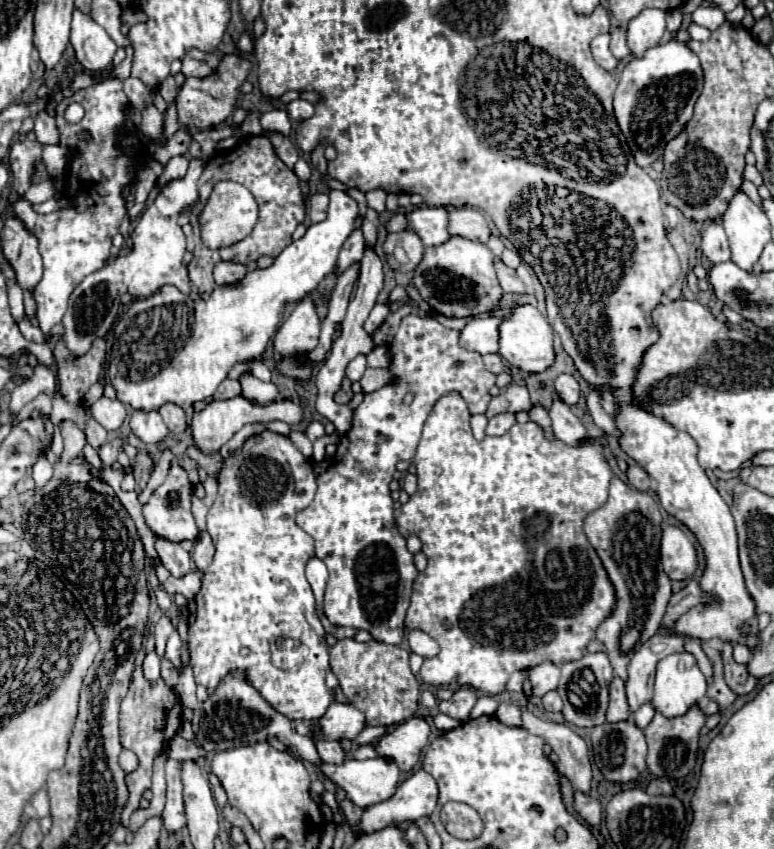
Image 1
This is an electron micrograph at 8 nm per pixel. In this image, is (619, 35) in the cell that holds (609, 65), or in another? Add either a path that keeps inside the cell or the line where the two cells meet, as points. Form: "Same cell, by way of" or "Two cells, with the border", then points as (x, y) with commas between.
Two cells, with the border (609, 32), (611, 33), (610, 51), (614, 57), (619, 59), (621, 64)

